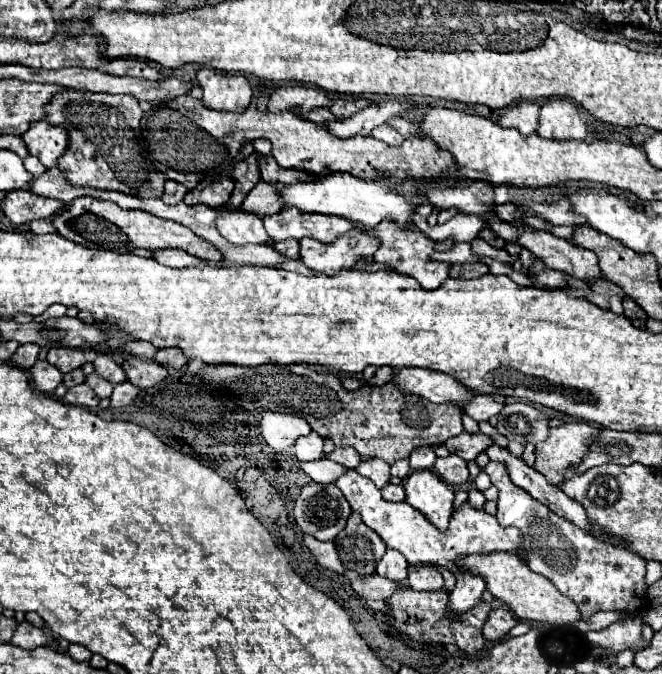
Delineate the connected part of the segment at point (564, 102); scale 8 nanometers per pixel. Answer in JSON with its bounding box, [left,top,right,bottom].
[537,99,587,139]

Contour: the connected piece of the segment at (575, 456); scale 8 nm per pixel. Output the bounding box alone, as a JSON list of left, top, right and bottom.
[535,423,601,485]

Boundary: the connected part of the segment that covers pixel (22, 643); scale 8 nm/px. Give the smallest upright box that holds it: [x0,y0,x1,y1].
[11,621,47,649]

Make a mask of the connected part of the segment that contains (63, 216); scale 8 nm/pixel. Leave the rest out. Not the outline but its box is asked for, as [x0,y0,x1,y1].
[53,197,223,263]

